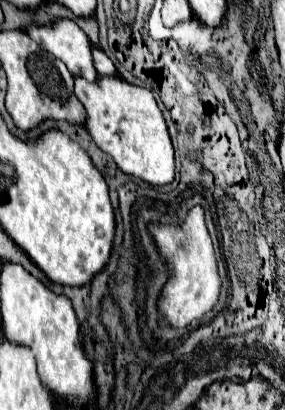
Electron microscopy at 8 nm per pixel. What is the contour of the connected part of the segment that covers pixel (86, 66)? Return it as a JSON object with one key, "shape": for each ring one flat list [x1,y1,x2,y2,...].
{"shape":[[60,18,48,26,32,24,26,28,26,32,46,52,62,60,72,74,82,74,82,78,86,78,88,82,94,82,98,78,90,54,92,44,76,22]]}

